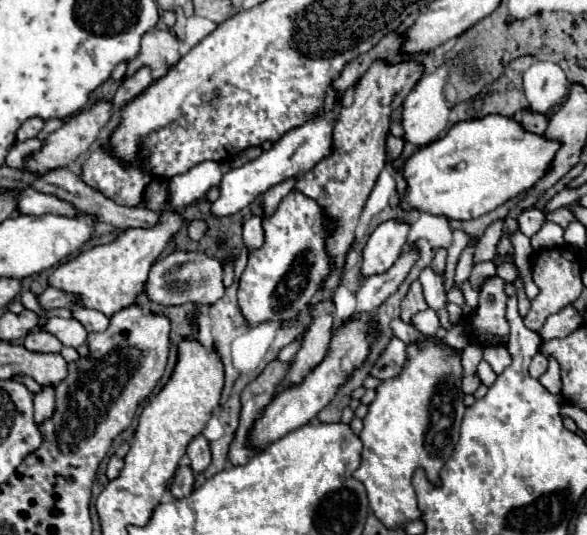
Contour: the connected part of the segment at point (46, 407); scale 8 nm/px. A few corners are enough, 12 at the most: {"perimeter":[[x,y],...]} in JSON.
{"perimeter":[[54,388],[34,394],[34,416],[38,424],[56,410]]}

